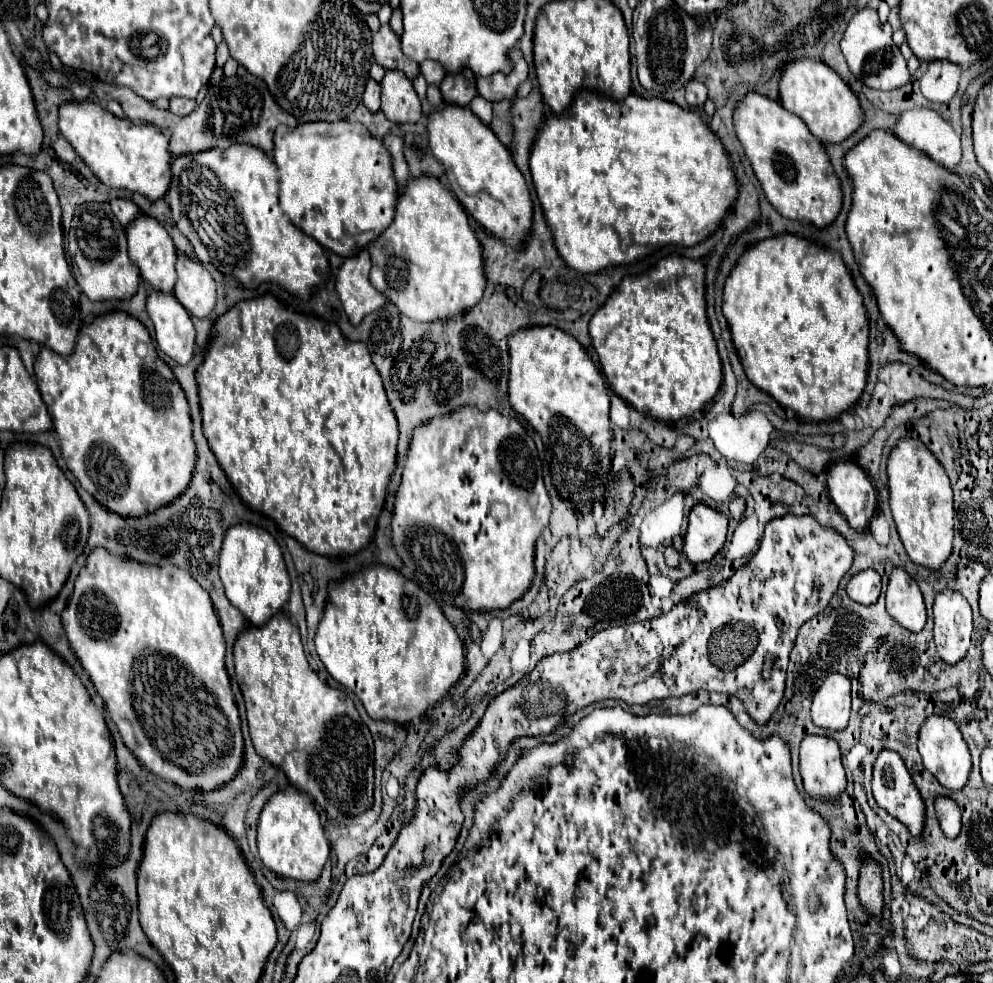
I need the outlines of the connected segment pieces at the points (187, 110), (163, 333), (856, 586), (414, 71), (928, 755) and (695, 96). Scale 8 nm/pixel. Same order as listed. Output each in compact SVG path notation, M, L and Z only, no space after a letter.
M177 96L169 98L169 110L171 110L173 114L177 114L177 116L187 116L187 114L191 114L191 112L195 110L195 106L197 106L195 100L177 98Z
M151 290L147 314L155 326L159 348L179 364L187 364L195 350L195 328L189 312L171 292Z
M875 570L859 572L847 584L847 596L859 604L875 604L879 592L881 592L881 576Z
M385 24L373 34L373 56L385 70L401 70L409 80L419 74L419 64L409 60L401 50L401 40L391 26Z
M929 716L921 730L919 730L919 754L923 758L925 768L949 790L959 790L967 782L967 776L971 772L971 756L967 750L967 744L955 726L955 722L947 716Z
M691 80L691 82L687 84L687 94L685 94L685 98L687 98L689 106L701 106L701 104L707 100L707 88L705 88L701 82Z

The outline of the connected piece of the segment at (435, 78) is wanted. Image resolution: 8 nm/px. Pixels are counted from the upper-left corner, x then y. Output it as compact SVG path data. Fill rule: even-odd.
M425 60L425 62L421 62L421 74L425 76L425 80L429 84L439 84L441 78L445 76L445 68L437 60Z

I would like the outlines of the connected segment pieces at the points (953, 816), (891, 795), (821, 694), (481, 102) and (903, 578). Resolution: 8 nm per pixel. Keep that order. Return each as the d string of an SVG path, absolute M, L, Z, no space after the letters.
M937 796L935 798L935 812L939 826L947 838L957 838L961 830L961 812L959 806L947 798L947 796Z
M883 750L877 756L877 762L873 766L873 796L875 796L875 802L881 808L885 808L889 814L893 814L897 820L901 820L913 836L919 836L919 832L923 828L925 806L923 806L923 800L921 800L909 772L907 772L901 756L893 750Z
M831 674L813 698L811 716L817 726L845 730L851 714L851 682L843 674Z
M475 96L475 100L471 100L469 108L475 112L475 116L479 116L485 124L491 122L491 102L481 98L481 96Z
M895 568L889 576L887 612L911 632L921 632L925 626L925 604L921 590L903 568Z

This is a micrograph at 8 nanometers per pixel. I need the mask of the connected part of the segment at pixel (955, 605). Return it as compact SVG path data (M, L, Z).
M941 590L933 604L935 646L947 664L965 658L971 644L971 606L955 590Z

